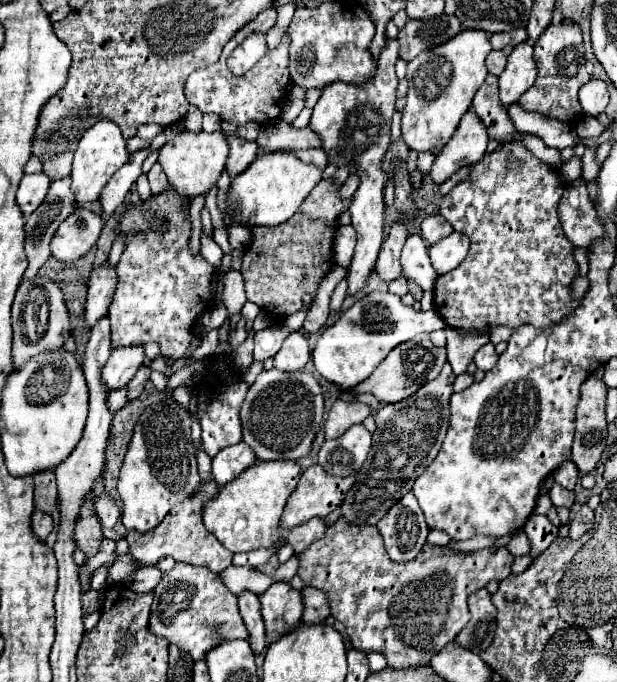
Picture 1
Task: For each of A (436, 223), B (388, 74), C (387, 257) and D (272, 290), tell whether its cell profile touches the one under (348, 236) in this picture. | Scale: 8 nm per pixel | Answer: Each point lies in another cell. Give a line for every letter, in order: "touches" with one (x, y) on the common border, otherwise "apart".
A: apart
B: touches (355, 245)
C: apart
D: touches (332, 244)

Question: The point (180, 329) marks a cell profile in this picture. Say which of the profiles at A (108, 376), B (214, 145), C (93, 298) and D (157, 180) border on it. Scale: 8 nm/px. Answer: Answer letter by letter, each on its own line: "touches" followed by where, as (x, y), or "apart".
A: touches (130, 344)
B: touches (177, 191)
C: touches (114, 292)
D: touches (162, 191)

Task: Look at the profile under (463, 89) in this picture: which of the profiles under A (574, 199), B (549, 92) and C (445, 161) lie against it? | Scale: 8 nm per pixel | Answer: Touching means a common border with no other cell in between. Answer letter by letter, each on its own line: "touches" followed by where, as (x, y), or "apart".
A: apart
B: apart
C: touches (453, 133)

